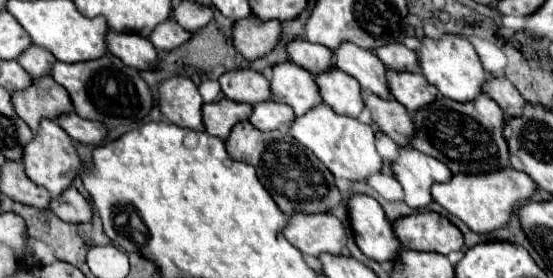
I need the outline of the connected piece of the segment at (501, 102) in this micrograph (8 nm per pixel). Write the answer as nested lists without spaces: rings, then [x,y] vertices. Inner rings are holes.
[[[488,76],[488,80],[484,82],[484,94],[488,94],[508,116],[520,116],[522,106],[526,104],[526,100],[508,78]]]

